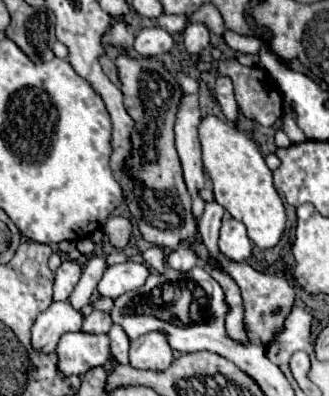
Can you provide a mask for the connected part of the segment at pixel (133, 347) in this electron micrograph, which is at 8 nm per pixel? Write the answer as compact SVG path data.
M158 331L146 333L130 343L130 365L134 369L162 371L170 367L172 359L172 349L166 337Z

